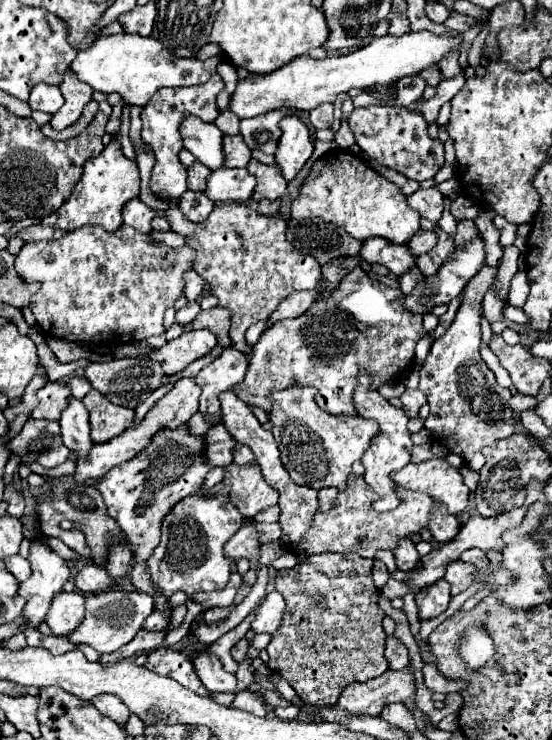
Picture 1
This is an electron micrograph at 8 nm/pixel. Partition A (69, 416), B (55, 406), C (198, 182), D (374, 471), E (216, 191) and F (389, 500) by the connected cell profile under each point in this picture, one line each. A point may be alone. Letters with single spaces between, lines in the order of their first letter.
A
B
C
D F
E

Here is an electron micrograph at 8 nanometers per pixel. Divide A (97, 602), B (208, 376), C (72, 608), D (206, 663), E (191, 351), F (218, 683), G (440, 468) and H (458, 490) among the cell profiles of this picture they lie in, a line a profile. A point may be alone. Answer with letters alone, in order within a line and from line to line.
A
B
C
D F
E
G H

